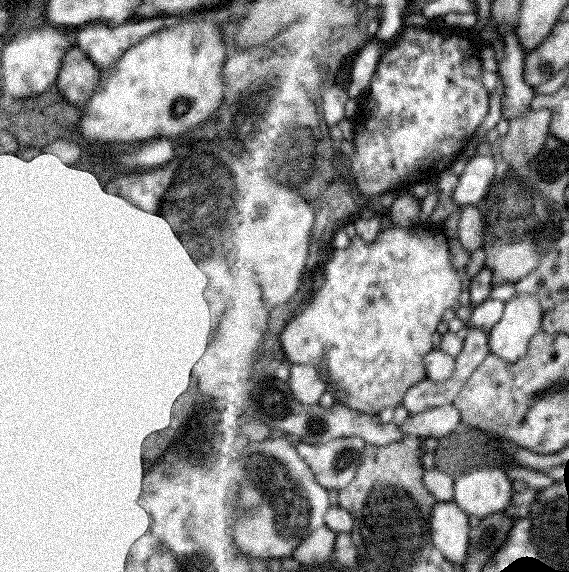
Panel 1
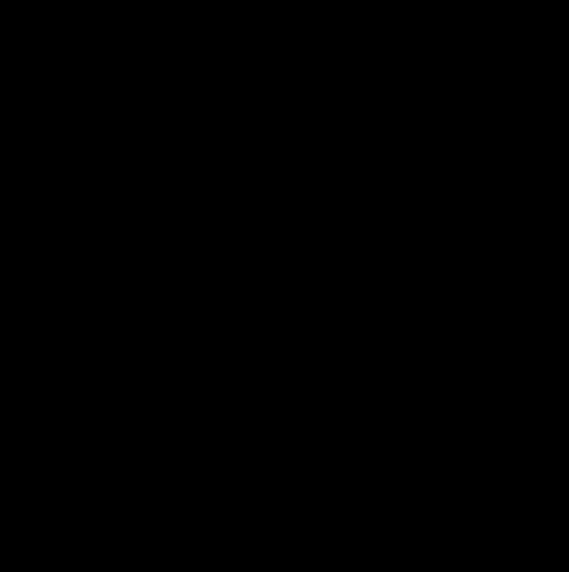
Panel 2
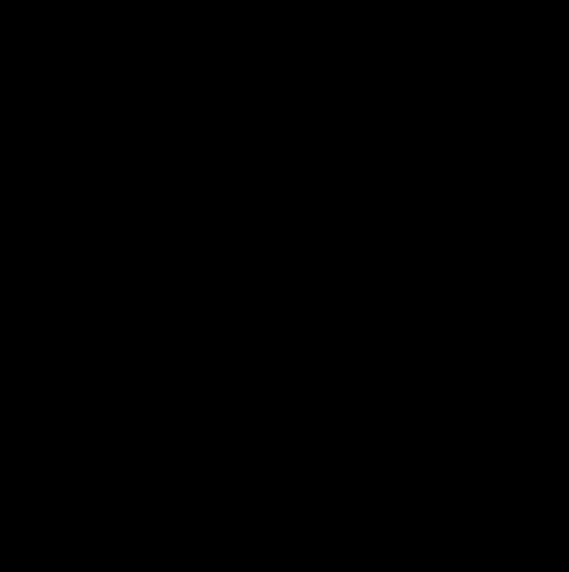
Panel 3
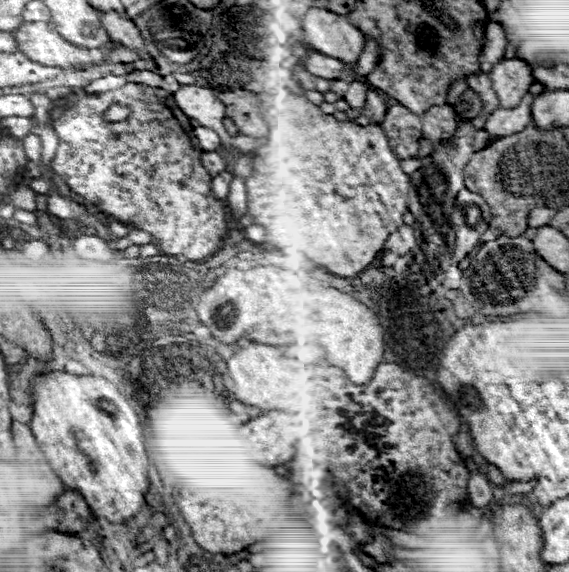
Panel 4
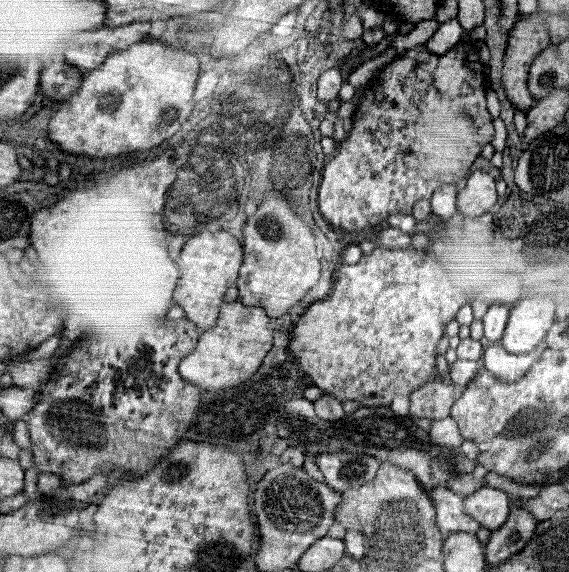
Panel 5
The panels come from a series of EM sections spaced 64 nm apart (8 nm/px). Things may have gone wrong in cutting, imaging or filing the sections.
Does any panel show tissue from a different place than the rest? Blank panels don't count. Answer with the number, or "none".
none

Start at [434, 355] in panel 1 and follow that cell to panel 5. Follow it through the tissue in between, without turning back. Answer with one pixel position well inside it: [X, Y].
[463, 372]

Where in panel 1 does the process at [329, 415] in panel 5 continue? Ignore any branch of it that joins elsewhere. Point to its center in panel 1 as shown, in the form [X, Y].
[306, 385]

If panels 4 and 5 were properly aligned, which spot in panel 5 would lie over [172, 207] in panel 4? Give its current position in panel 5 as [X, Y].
[372, 170]

